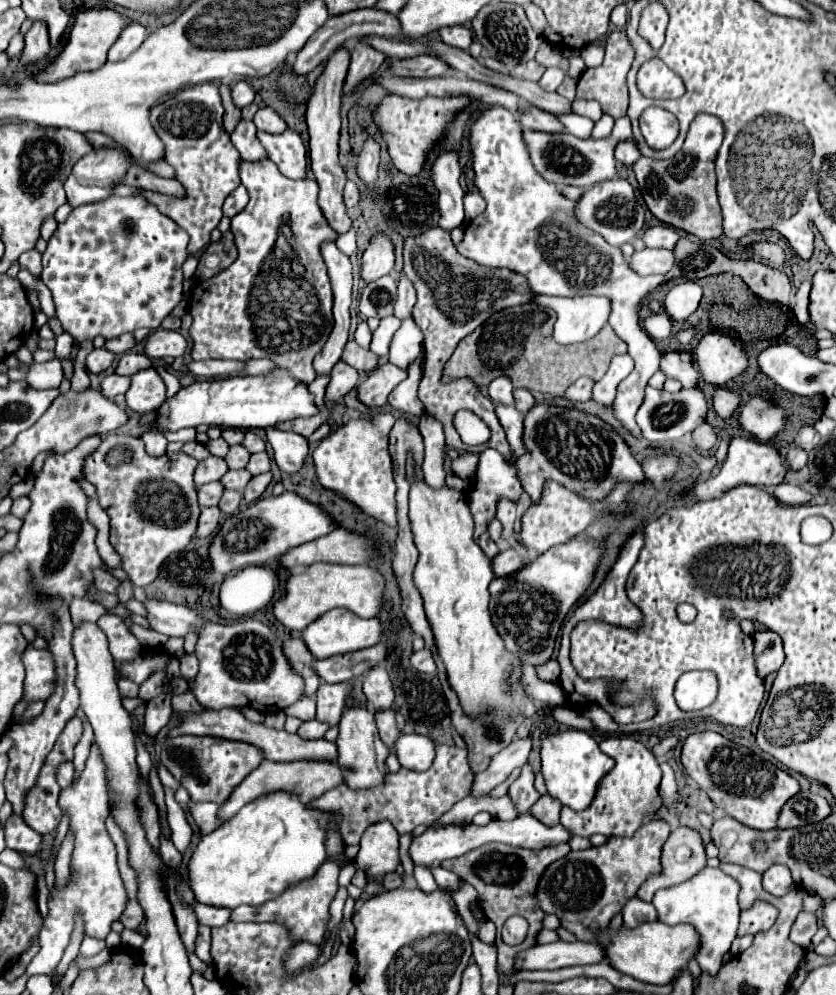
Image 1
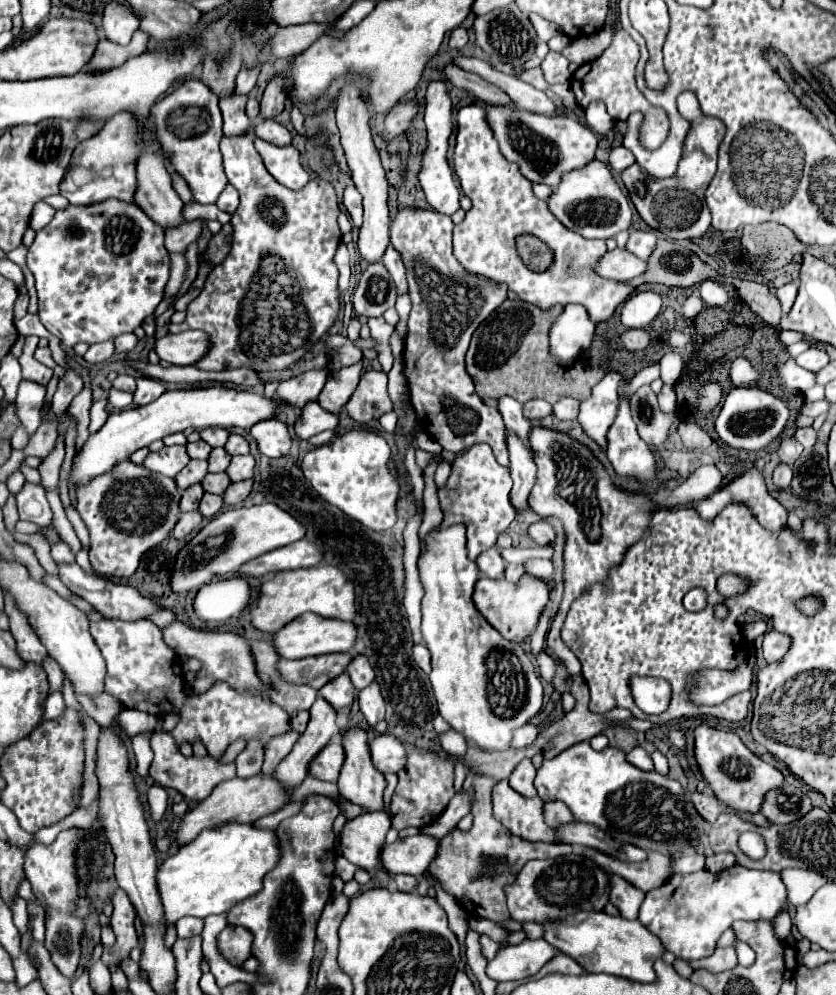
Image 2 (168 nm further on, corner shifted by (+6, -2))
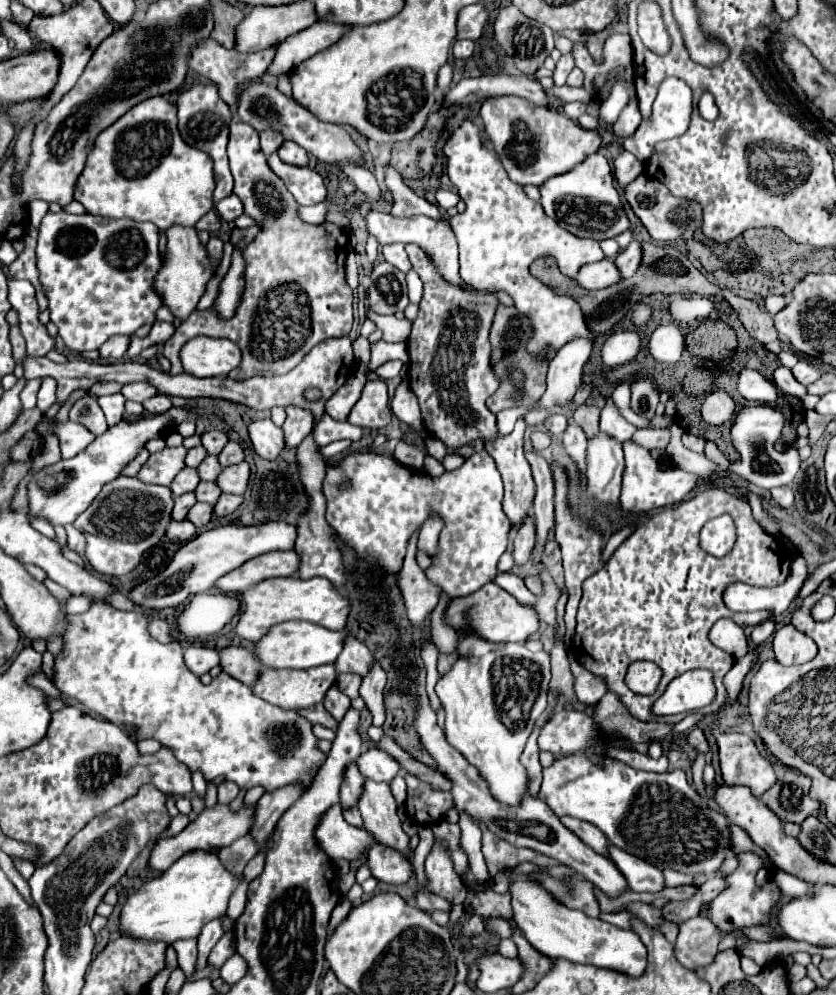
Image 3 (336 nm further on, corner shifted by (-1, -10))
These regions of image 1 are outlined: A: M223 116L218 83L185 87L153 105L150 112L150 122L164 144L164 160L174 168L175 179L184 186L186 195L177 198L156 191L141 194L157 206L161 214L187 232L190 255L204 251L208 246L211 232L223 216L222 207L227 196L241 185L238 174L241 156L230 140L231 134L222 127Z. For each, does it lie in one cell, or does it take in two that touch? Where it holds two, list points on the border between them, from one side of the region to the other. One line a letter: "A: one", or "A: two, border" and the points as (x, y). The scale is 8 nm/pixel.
A: one

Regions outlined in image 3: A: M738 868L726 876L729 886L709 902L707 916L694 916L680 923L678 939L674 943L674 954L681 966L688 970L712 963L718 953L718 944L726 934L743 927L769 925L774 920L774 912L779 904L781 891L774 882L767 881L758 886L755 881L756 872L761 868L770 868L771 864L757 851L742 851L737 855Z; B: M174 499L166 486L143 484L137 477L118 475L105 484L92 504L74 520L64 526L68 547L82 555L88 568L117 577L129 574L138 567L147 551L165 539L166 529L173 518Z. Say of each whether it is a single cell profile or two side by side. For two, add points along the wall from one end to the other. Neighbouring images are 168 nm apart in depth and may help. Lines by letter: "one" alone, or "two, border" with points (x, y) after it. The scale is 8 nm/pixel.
A: two, border (706, 917), (720, 929), (728, 932)
B: two, border (73, 523), (84, 537), (83, 555)

